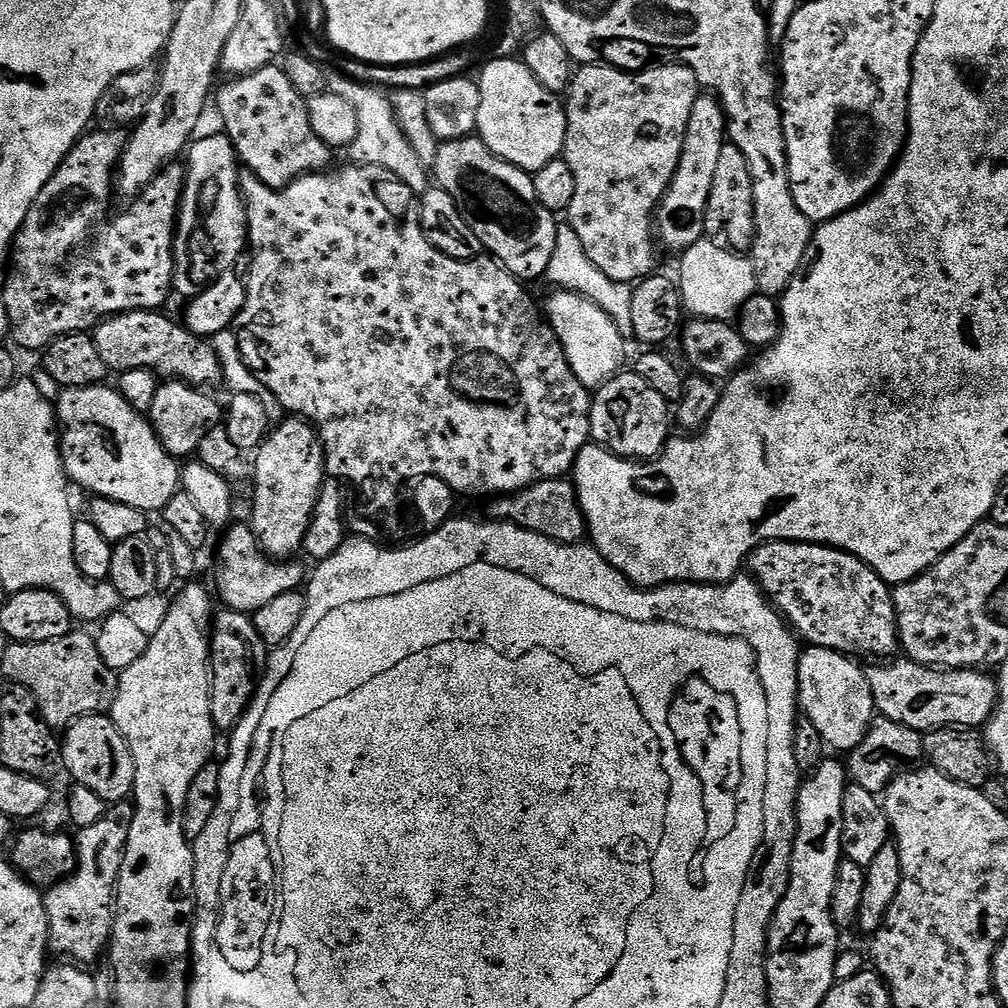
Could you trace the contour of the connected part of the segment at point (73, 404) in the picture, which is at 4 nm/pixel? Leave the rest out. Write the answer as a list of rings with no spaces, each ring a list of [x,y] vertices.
[[[107,383],[91,384],[85,388],[66,388],[61,391],[60,395],[54,401],[56,410],[56,418],[58,421],[60,437],[60,457],[64,459],[64,472],[67,474],[69,481],[73,485],[76,484],[80,488],[85,488],[88,492],[94,492],[97,497],[106,496],[116,502],[122,502],[131,508],[137,508],[140,512],[149,514],[159,513],[166,506],[166,502],[170,502],[170,498],[182,488],[182,468],[178,463],[177,457],[172,456],[162,446],[162,442],[156,436],[156,431],[152,428],[152,421],[148,419],[145,413],[137,410],[134,406],[130,406],[130,402],[126,402],[126,398],[122,398],[122,394],[115,387],[108,388]]]

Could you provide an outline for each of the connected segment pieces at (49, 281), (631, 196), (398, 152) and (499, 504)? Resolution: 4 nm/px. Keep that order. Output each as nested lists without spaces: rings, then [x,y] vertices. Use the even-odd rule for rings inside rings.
[[[100,127],[104,128],[98,129],[97,132],[92,132],[93,130],[85,131],[84,135],[77,140],[75,146],[64,155],[64,160],[50,178],[50,182],[46,182],[46,186],[42,186],[38,198],[34,198],[34,202],[30,206],[22,226],[16,231],[15,240],[10,245],[10,261],[12,260],[12,265],[9,266],[8,277],[4,280],[2,303],[6,306],[11,339],[13,341],[16,339],[24,348],[43,350],[62,336],[68,336],[71,332],[88,332],[93,326],[99,324],[101,320],[109,316],[119,315],[122,312],[146,312],[163,309],[165,307],[163,304],[168,300],[168,292],[171,293],[173,291],[172,271],[174,270],[174,262],[172,261],[172,237],[176,235],[176,217],[180,211],[180,196],[184,192],[185,169],[181,165],[179,168],[179,163],[169,163],[129,203],[133,204],[121,216],[114,217],[105,228],[98,229],[96,237],[92,240],[92,204],[106,203],[108,195],[114,192],[114,169],[120,163],[120,153],[124,151],[126,143],[125,133],[120,133],[123,131],[119,127]]]
[[[663,62],[638,72],[626,72],[603,63],[585,64],[568,85],[564,104],[568,125],[562,158],[574,174],[574,202],[570,202],[566,220],[574,234],[578,234],[586,258],[608,278],[632,284],[657,271],[654,217],[660,199],[678,170],[686,122],[690,122],[694,98],[701,91],[696,75],[685,64]]]
[[[335,75],[331,77],[330,90],[346,98],[346,102],[350,102],[350,106],[354,106],[358,113],[358,134],[346,149],[349,161],[352,164],[382,166],[394,173],[406,186],[410,186],[412,192],[423,194],[430,187],[429,169],[419,161],[418,154],[414,152],[406,134],[401,130],[395,110],[392,109],[389,93],[368,82],[361,82],[355,78],[347,80],[344,76]]]
[[[557,478],[554,480],[538,480],[525,488],[511,494],[501,494],[491,501],[491,519],[496,522],[507,522],[517,524],[531,532],[537,532],[539,536],[545,536],[551,540],[557,540],[559,544],[579,544],[585,539],[586,525],[584,515],[580,509],[580,503],[576,497],[576,489],[573,481],[568,478]]]

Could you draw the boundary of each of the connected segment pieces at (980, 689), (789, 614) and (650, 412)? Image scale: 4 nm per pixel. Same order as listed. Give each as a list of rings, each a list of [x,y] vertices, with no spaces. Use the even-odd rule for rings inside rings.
[[[896,658],[891,662],[876,662],[871,669],[867,669],[868,680],[870,684],[870,691],[873,694],[873,700],[876,703],[875,711],[879,713],[885,720],[893,720],[899,724],[904,724],[907,728],[915,728],[917,732],[923,734],[931,730],[931,728],[943,728],[946,724],[955,724],[958,728],[970,728],[973,730],[979,729],[981,726],[987,725],[988,721],[992,719],[993,712],[996,711],[996,701],[998,699],[998,684],[995,679],[992,680],[987,676],[987,671],[977,670],[974,668],[929,668],[927,664],[915,664],[907,658]]]
[[[768,540],[764,544],[753,548],[746,561],[747,571],[753,580],[760,585],[760,589],[767,596],[773,608],[784,617],[789,628],[805,645],[814,647],[826,647],[832,651],[845,653],[852,658],[860,656],[876,656],[872,658],[892,658],[897,655],[900,648],[900,633],[896,630],[896,611],[892,601],[892,588],[877,574],[866,562],[862,562],[854,554],[843,552],[840,548],[831,548],[829,544],[807,544],[797,540]]]
[[[621,370],[610,377],[606,383],[595,389],[590,406],[590,426],[592,427],[591,439],[602,448],[615,456],[625,456],[628,460],[650,460],[659,457],[660,451],[670,439],[668,432],[668,420],[670,424],[670,402],[646,382],[635,370]]]

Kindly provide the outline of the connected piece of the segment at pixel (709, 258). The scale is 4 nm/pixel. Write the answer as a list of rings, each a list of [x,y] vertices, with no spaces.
[[[712,238],[694,242],[691,255],[700,256],[700,264],[688,268],[684,276],[682,295],[685,309],[693,317],[708,317],[714,320],[731,321],[739,313],[740,307],[751,296],[757,295],[756,271],[751,259]]]

